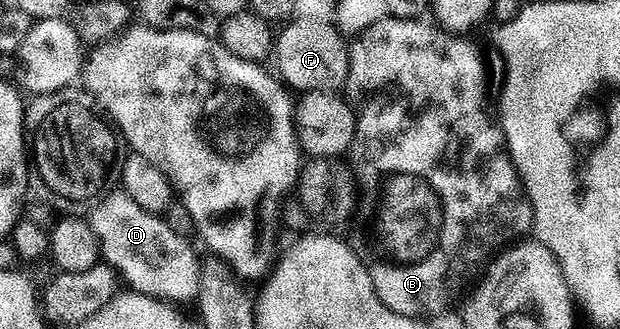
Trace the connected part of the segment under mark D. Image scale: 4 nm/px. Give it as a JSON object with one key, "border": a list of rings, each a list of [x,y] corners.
{"border":[[[112,191],[91,209],[86,220],[100,244],[103,264],[114,269],[131,292],[169,303],[195,302],[200,293],[201,258],[196,258],[193,242],[173,231],[161,214],[142,211],[130,195]]]}

